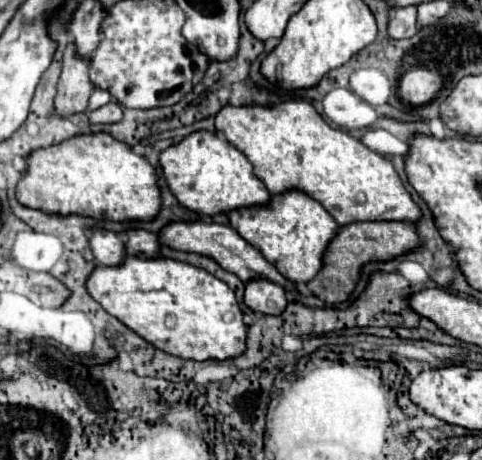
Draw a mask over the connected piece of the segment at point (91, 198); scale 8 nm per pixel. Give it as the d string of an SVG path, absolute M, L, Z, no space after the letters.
M91 132L91 134L77 134L73 138L67 138L55 146L47 146L47 148L37 148L33 152L29 152L25 156L25 162L27 162L27 168L17 184L17 200L27 206L27 208L37 208L37 210L43 210L47 214L83 214L83 216L91 216L91 218L97 218L97 220L115 220L115 222L123 222L123 220L151 220L155 218L155 214L159 212L159 186L157 186L157 176L155 176L155 170L151 168L151 164L137 156L125 142L119 142L115 140L111 134L107 132Z

